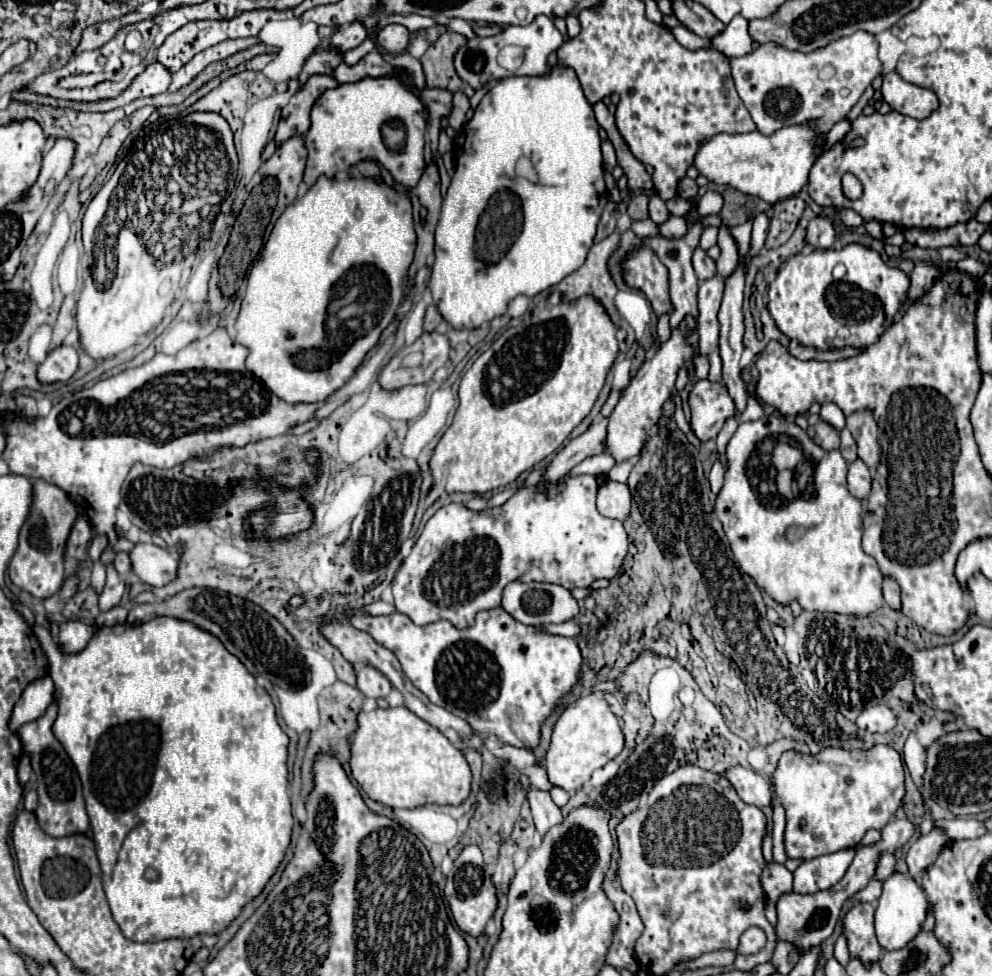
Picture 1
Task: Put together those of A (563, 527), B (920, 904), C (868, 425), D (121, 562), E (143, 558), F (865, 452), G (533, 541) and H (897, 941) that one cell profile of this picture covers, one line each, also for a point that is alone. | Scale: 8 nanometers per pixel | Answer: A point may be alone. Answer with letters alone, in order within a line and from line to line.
A G
B H
C F
D
E

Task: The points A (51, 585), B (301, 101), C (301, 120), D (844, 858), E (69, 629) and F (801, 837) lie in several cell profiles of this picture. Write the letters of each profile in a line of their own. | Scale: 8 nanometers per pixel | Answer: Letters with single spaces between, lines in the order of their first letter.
A
B C
D
E
F

